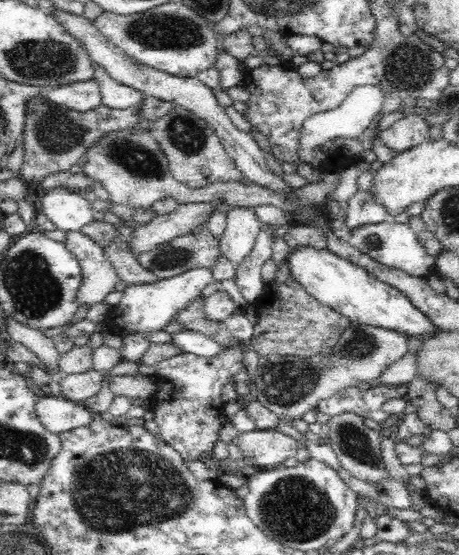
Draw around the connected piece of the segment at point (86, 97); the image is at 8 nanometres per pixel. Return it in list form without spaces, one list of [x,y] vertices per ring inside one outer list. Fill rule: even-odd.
[[[75,82],[47,89],[44,100],[53,108],[67,108],[73,112],[89,112],[102,104],[102,93],[98,83]]]

